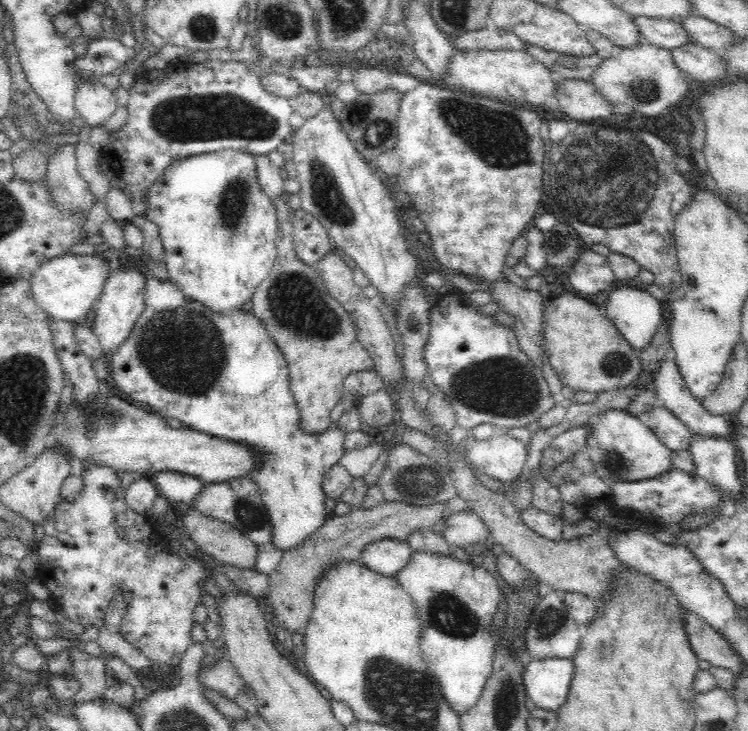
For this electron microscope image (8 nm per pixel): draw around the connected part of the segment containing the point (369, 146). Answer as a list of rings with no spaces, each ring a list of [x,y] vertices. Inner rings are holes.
[[[394,90],[380,91],[378,94],[358,94],[353,102],[346,103],[342,110],[334,113],[342,131],[352,141],[356,152],[368,162],[374,164],[378,155],[393,149],[397,141],[397,125],[402,95]]]

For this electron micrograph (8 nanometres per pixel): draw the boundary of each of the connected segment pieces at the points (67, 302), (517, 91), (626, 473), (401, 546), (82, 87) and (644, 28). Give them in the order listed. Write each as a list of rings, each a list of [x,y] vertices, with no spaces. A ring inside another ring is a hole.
[[[64,253],[45,260],[30,274],[31,290],[38,307],[49,318],[70,322],[73,325],[84,322],[98,298],[102,295],[104,284],[110,276],[109,260],[97,254],[79,255]]]
[[[456,49],[447,68],[448,88],[504,100],[516,107],[532,108],[549,104],[548,98],[555,98],[558,85],[551,77],[551,70],[538,62],[526,51],[500,49],[497,51],[479,50],[464,52]]]
[[[607,410],[592,416],[592,436],[587,440],[585,453],[593,462],[595,475],[604,481],[633,483],[656,478],[673,468],[672,451],[664,446],[655,433],[626,410]]]
[[[384,539],[367,544],[361,552],[359,563],[382,576],[395,576],[402,571],[413,550],[406,541]]]
[[[98,79],[78,81],[75,108],[80,123],[86,123],[90,127],[104,126],[117,107],[115,92],[105,88]]]
[[[647,16],[633,17],[639,32],[639,42],[656,45],[666,50],[680,48],[681,46],[692,43],[690,35],[676,20]]]

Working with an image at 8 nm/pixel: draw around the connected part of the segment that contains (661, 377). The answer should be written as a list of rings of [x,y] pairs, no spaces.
[[[664,360],[664,362],[660,362],[660,367],[654,372],[650,385],[655,387],[658,403],[670,410],[688,428],[688,431],[692,435],[700,434],[704,437],[730,438],[728,437],[732,431],[730,424],[726,419],[724,420],[724,416],[709,414],[702,407],[702,403],[698,401],[698,398],[685,385],[684,379],[676,367],[675,360]]]

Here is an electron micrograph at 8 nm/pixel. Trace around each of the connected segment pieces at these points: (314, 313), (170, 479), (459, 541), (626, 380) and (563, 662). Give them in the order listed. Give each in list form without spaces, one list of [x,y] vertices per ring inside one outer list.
[[[281,199],[275,202],[277,225],[276,248],[277,260],[270,276],[256,288],[252,296],[252,312],[268,330],[270,338],[276,340],[288,366],[288,386],[298,407],[300,421],[297,428],[305,434],[322,434],[330,427],[330,415],[334,405],[342,400],[344,379],[353,372],[370,370],[374,360],[360,345],[356,338],[355,325],[350,314],[337,302],[325,288],[313,265],[304,264],[297,255],[293,245],[292,209],[286,207]]]
[[[162,470],[162,472],[154,473],[152,484],[167,500],[188,504],[198,496],[198,492],[204,488],[206,483],[181,472]]]
[[[456,513],[445,523],[442,537],[452,547],[464,548],[467,544],[485,544],[492,539],[486,523],[474,513]]]
[[[564,294],[545,302],[541,323],[543,353],[562,386],[572,392],[599,394],[632,385],[641,373],[639,355],[619,334],[616,326],[602,316],[598,306],[575,294]]]
[[[571,658],[534,659],[525,664],[522,683],[535,706],[558,712],[567,699],[574,665]]]

